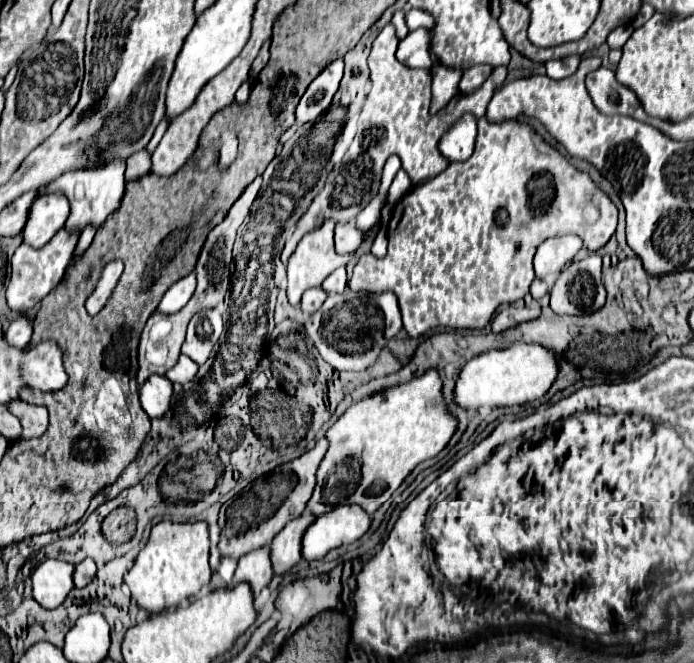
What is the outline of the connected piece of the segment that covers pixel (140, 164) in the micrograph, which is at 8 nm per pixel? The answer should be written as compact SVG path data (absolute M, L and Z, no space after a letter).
M142 149L128 159L124 181L128 183L128 181L134 181L134 179L140 179L142 175L146 175L146 171L150 171L150 155L146 153L146 149Z

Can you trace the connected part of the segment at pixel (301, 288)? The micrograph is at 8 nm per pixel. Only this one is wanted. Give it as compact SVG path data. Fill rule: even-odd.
M324 221L324 225L320 229L304 235L304 239L298 243L296 251L292 253L292 257L288 261L288 301L290 301L290 305L298 305L306 289L320 287L322 281L330 273L334 273L334 269L348 265L355 257L355 252L345 256L338 255L334 251L332 235L334 235L334 221Z

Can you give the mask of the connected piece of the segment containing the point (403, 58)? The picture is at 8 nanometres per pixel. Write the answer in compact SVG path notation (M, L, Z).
M428 29L410 31L400 41L396 57L410 69L432 69L434 63L430 57L430 31Z

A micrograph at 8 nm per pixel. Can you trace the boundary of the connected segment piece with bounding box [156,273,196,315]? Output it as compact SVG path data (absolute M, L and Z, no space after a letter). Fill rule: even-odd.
M190 273L188 277L182 277L182 281L176 281L166 291L166 295L162 297L162 301L160 301L156 311L164 313L164 315L178 313L190 301L190 297L194 293L194 287L196 287L196 273Z

